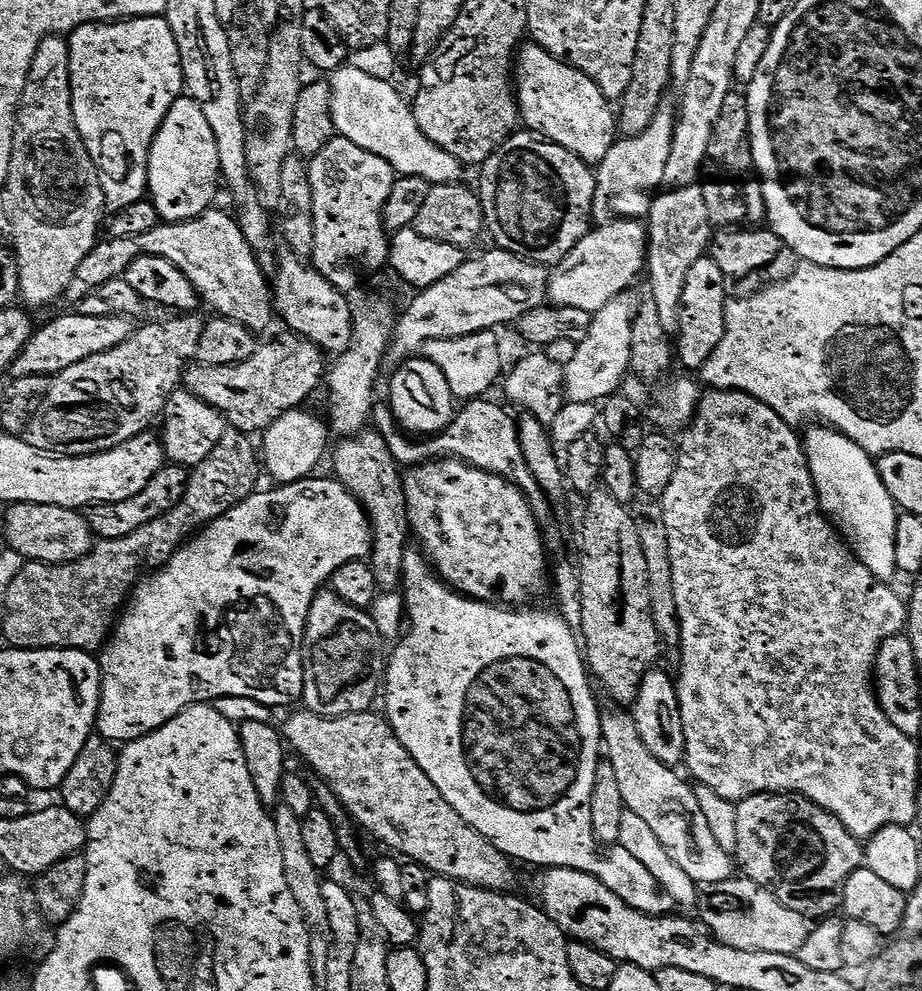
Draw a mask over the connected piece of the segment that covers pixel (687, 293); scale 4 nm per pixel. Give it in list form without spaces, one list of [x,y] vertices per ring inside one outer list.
[[[704,255],[698,258],[698,262],[694,262],[694,266],[690,266],[690,270],[686,273],[686,286],[682,286],[682,302],[680,303],[680,330],[674,340],[674,352],[686,367],[692,370],[699,370],[704,363],[710,358],[710,354],[714,354],[714,350],[718,350],[718,342],[722,342],[724,331],[726,330],[726,306],[730,299],[730,281],[722,274],[718,262],[712,260],[711,255]]]

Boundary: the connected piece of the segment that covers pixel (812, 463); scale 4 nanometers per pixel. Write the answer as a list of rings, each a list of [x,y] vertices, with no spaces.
[[[816,426],[803,437],[804,453],[808,455],[808,465],[814,478],[816,493],[820,499],[820,511],[831,520],[837,532],[843,536],[849,548],[866,570],[874,574],[879,580],[885,582],[895,581],[898,576],[896,558],[894,556],[894,534],[896,533],[896,518],[898,509],[894,498],[890,498],[890,490],[882,482],[882,478],[876,469],[876,460],[868,455],[862,446],[855,444],[848,436],[843,436],[831,426]]]

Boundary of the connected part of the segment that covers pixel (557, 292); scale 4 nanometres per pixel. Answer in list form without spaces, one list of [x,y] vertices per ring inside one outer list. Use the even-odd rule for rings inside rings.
[[[616,218],[611,222],[601,224],[604,224],[601,228],[593,227],[588,231],[582,238],[582,242],[578,242],[578,246],[574,246],[574,250],[570,250],[570,254],[566,254],[564,261],[551,269],[548,278],[547,299],[553,305],[574,307],[594,313],[602,310],[602,306],[606,306],[606,302],[610,302],[615,296],[625,295],[629,291],[628,287],[639,276],[641,279],[648,259],[648,234],[645,225],[636,218]]]

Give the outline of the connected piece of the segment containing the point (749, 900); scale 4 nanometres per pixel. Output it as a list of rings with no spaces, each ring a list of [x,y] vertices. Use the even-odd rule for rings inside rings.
[[[729,878],[722,882],[705,884],[699,889],[694,905],[695,911],[700,911],[699,923],[720,943],[726,946],[734,946],[738,950],[754,950],[755,952],[786,954],[787,956],[795,954],[798,946],[802,946],[802,942],[806,940],[806,934],[810,927],[809,917],[803,912],[795,912],[786,906],[782,906],[782,902],[778,902],[774,893],[767,892],[765,888],[760,888],[752,880],[747,878],[736,879]]]

